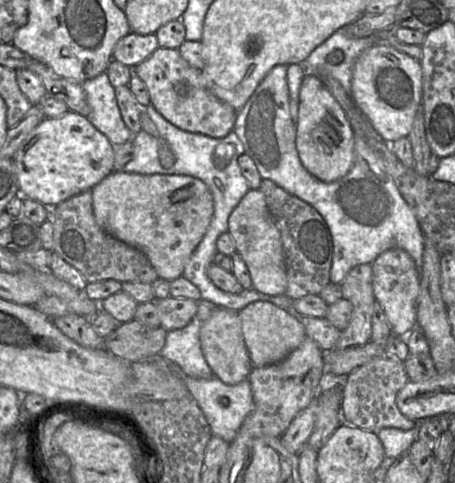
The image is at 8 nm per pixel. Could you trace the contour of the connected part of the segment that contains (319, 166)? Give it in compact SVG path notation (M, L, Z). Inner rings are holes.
M306 74L302 80L295 142L304 168L322 182L330 183L344 177L353 165L353 128L345 111L318 75Z

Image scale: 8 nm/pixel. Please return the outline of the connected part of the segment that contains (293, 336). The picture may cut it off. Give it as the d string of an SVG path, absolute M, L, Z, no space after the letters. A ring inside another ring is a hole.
M255 301L238 312L244 342L253 367L264 367L284 360L305 340L301 321L268 301Z

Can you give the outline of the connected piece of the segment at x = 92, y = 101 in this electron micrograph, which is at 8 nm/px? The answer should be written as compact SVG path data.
M107 74L81 83L85 92L90 113L87 119L103 133L113 145L120 145L132 140L134 134L125 125L115 97L115 88L109 82Z

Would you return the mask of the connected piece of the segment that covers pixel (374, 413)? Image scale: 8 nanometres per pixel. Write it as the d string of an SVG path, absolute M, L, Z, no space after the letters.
M384 356L356 368L346 377L341 407L341 423L377 433L382 428L409 430L415 421L404 416L397 407L396 396L409 381L404 362Z

